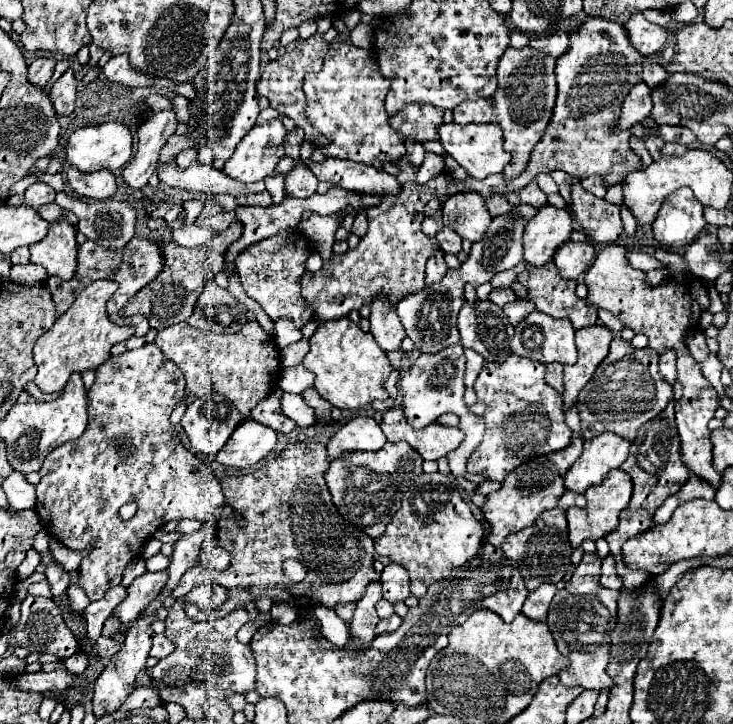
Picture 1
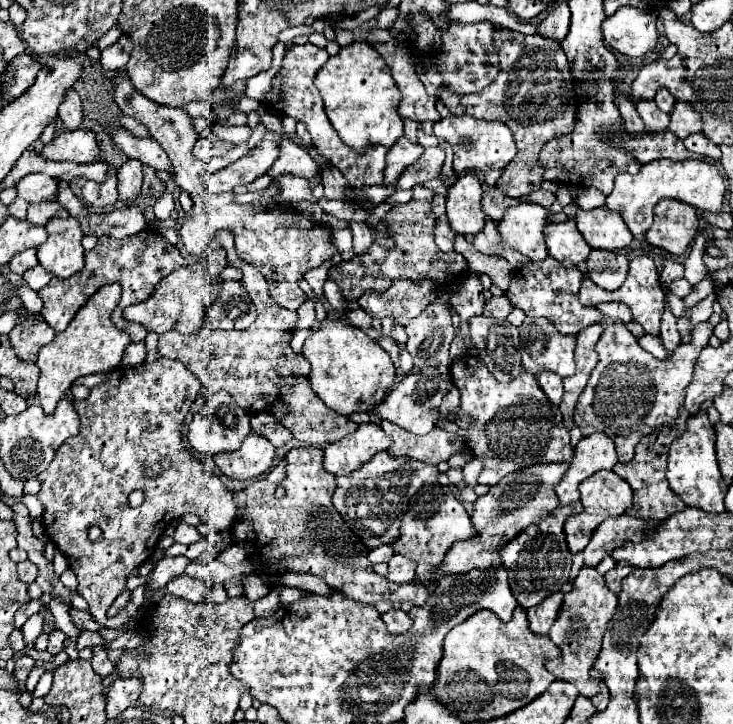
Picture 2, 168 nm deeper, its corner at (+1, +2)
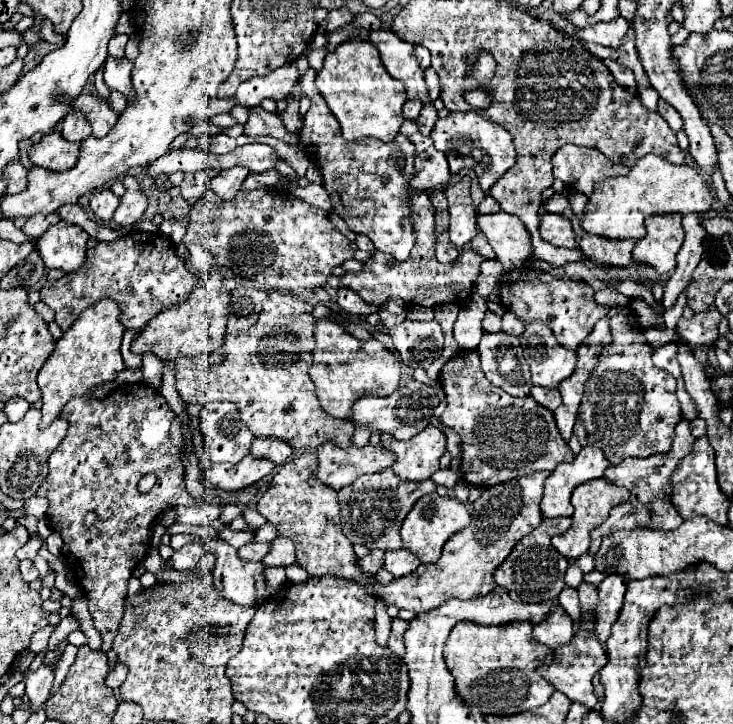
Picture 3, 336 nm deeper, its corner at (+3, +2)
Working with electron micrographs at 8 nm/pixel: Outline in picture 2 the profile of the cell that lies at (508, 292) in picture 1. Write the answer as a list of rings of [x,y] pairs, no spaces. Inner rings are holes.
[[[498,296],[498,298],[492,298],[490,302],[486,302],[484,306],[484,312],[482,316],[488,316],[488,318],[502,318],[506,320],[506,316],[512,312],[512,304],[506,296]]]

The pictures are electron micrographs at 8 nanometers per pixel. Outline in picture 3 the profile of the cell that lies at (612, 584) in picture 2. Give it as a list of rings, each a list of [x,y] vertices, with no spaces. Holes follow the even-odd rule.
[[[608,574],[600,582],[600,618],[596,624],[596,634],[604,648],[606,648],[606,638],[610,634],[612,620],[618,618],[618,612],[622,608],[628,580],[630,580],[628,574]]]

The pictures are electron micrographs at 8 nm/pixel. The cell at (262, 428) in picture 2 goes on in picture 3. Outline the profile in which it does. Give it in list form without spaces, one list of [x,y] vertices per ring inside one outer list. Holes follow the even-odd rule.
[[[254,438],[250,452],[256,458],[270,458],[276,466],[280,466],[292,456],[292,446],[280,438]]]

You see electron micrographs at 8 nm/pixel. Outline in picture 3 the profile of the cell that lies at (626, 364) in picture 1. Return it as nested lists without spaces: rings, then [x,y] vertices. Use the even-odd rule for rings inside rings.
[[[629,312],[610,318],[612,342],[602,348],[600,362],[592,370],[574,424],[574,434],[582,446],[598,446],[610,464],[624,458],[648,458],[668,452],[674,440],[674,426],[682,418],[676,400],[676,378],[652,364],[652,348],[646,344],[641,326]]]

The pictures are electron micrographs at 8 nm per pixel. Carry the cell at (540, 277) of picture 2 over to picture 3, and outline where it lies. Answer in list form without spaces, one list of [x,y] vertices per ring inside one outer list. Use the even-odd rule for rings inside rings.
[[[536,270],[504,272],[500,276],[500,300],[510,312],[522,318],[522,322],[544,322],[554,332],[556,340],[570,350],[576,350],[580,342],[584,342],[584,338],[590,334],[594,324],[602,320],[610,310],[594,302],[594,290],[590,284]]]

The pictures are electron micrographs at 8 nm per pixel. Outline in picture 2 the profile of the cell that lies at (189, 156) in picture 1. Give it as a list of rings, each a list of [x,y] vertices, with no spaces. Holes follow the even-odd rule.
[[[198,138],[194,144],[194,154],[202,160],[210,160],[214,156],[224,156],[228,150],[232,150],[234,144],[226,140],[212,140],[212,138]]]

